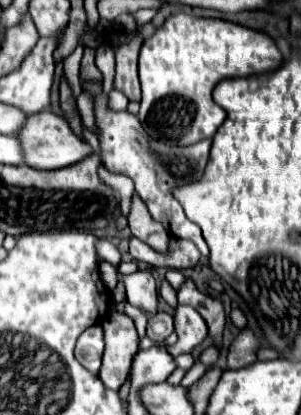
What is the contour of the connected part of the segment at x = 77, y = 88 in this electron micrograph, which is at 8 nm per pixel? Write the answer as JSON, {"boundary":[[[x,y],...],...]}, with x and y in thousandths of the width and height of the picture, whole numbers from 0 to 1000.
{"boundary":[[[259,106],[246,125],[209,145],[209,171],[249,236],[256,236],[276,219],[262,195],[266,152],[276,128],[279,111],[262,111]]]}

